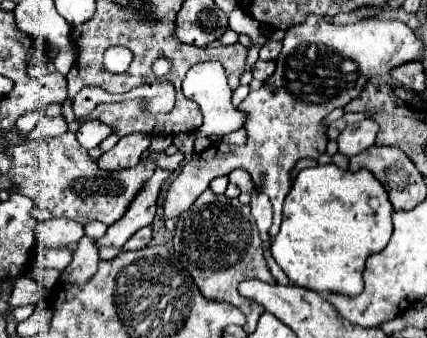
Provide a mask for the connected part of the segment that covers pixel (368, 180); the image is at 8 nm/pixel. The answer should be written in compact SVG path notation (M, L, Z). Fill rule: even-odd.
M334 164L312 166L302 170L284 202L284 218L278 236L272 240L272 256L284 274L298 286L316 290L326 296L330 292L340 294L360 294L362 292L362 272L364 262L370 254L380 252L392 234L392 206L386 188L368 170L340 170Z

